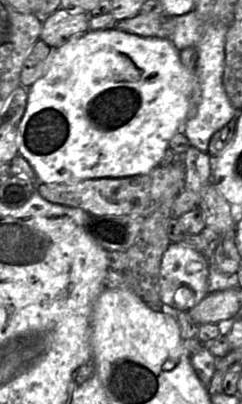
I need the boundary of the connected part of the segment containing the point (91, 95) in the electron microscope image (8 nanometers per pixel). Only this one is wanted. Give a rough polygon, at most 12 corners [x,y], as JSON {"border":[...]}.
{"border":[[88,30],[28,89],[42,184],[147,174],[193,106],[170,39]]}

